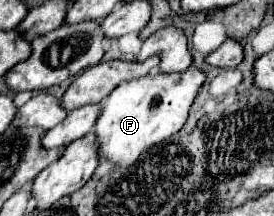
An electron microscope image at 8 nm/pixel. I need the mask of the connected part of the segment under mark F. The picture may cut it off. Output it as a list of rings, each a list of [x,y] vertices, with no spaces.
[[[189,67],[183,73],[161,75],[153,73],[143,79],[123,81],[111,95],[101,103],[101,113],[95,121],[95,137],[99,157],[113,165],[113,169],[127,171],[135,165],[147,149],[175,135],[187,121],[189,107],[205,81],[205,73]]]

